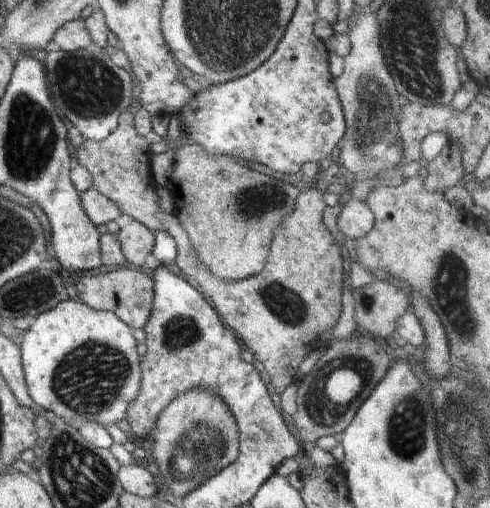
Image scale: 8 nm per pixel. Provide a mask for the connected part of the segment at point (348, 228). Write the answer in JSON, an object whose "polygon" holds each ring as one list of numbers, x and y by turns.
{"polygon":[[350,197,345,202,338,217,338,228,350,243,370,232,373,215,366,201]]}

